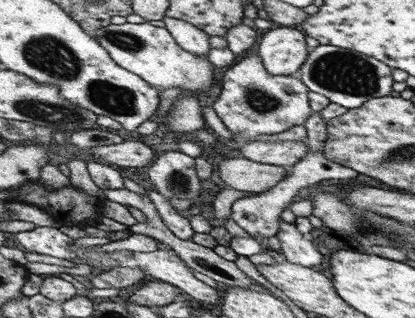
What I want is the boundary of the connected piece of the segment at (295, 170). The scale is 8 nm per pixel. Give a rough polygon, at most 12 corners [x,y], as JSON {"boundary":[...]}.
{"boundary":[[313,112],[306,157],[265,193],[234,201],[230,217],[256,241],[277,235],[294,197],[358,172],[324,157],[327,123]]}

